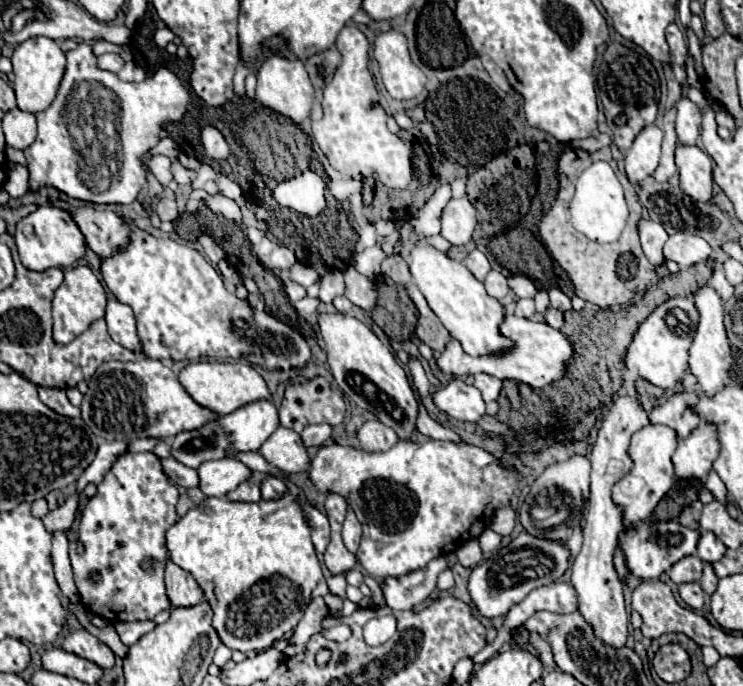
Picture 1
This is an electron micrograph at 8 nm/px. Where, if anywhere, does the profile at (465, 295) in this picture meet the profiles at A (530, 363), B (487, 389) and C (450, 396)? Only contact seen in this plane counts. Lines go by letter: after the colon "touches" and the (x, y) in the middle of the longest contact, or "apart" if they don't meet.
A: touches (491, 352)
B: apart
C: apart

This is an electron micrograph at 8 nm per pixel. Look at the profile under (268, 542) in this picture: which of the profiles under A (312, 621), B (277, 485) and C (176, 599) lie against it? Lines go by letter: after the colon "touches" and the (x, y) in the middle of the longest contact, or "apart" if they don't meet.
A: touches (303, 614)
B: touches (274, 499)
C: touches (189, 575)

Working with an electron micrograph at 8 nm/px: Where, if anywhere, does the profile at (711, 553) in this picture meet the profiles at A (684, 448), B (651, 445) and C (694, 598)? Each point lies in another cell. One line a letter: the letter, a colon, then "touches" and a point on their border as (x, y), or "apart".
A: apart
B: apart
C: apart

